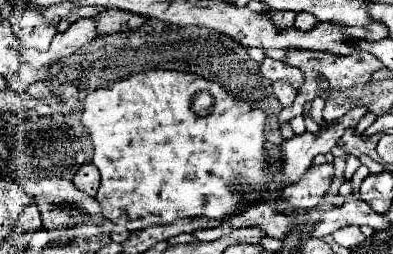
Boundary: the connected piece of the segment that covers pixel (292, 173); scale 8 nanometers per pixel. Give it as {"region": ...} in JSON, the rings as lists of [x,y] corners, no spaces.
{"region":[[[360,107],[352,109],[352,111],[348,111],[348,115],[340,117],[336,123],[322,129],[320,135],[312,135],[306,131],[302,135],[294,135],[292,139],[284,141],[280,145],[280,153],[282,153],[280,187],[296,183],[310,169],[314,155],[318,155],[318,153],[326,155],[336,145],[336,141],[342,137],[344,129],[356,127],[356,123],[360,121],[360,117],[364,113],[368,113],[368,111],[364,111]]]}

